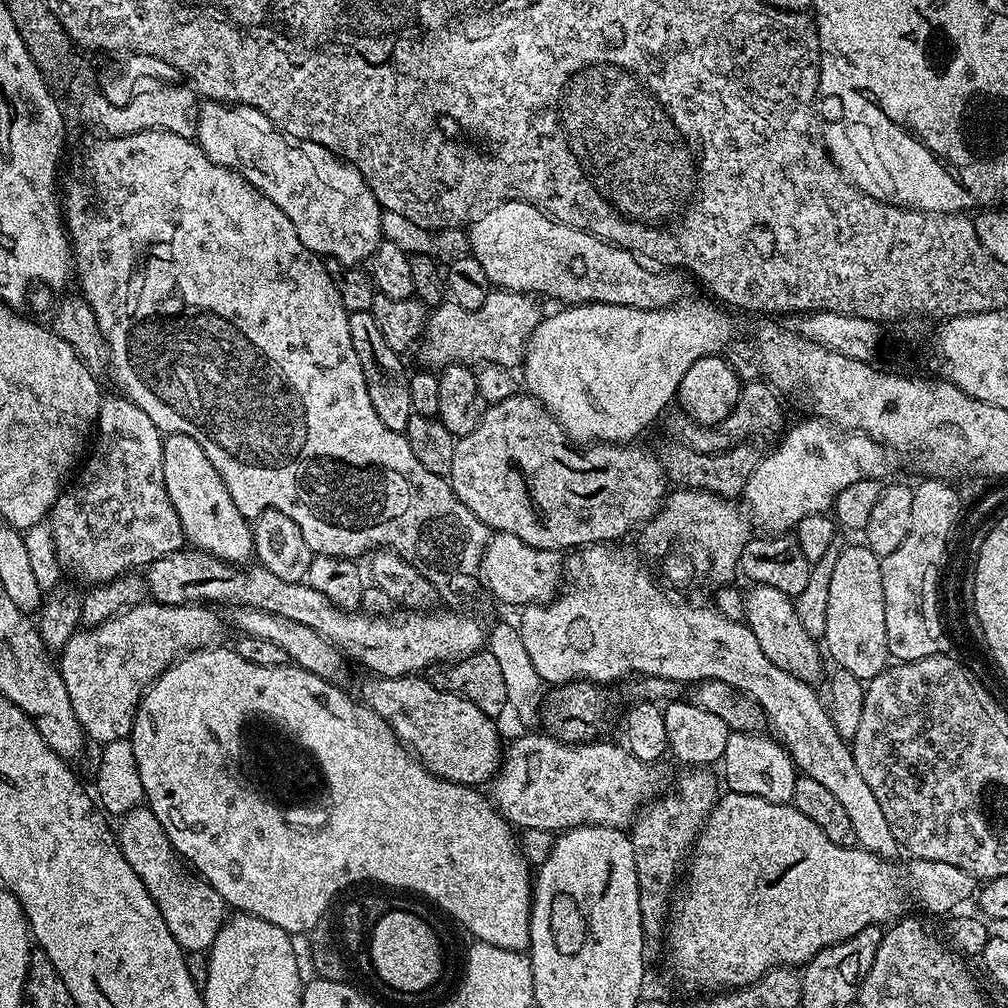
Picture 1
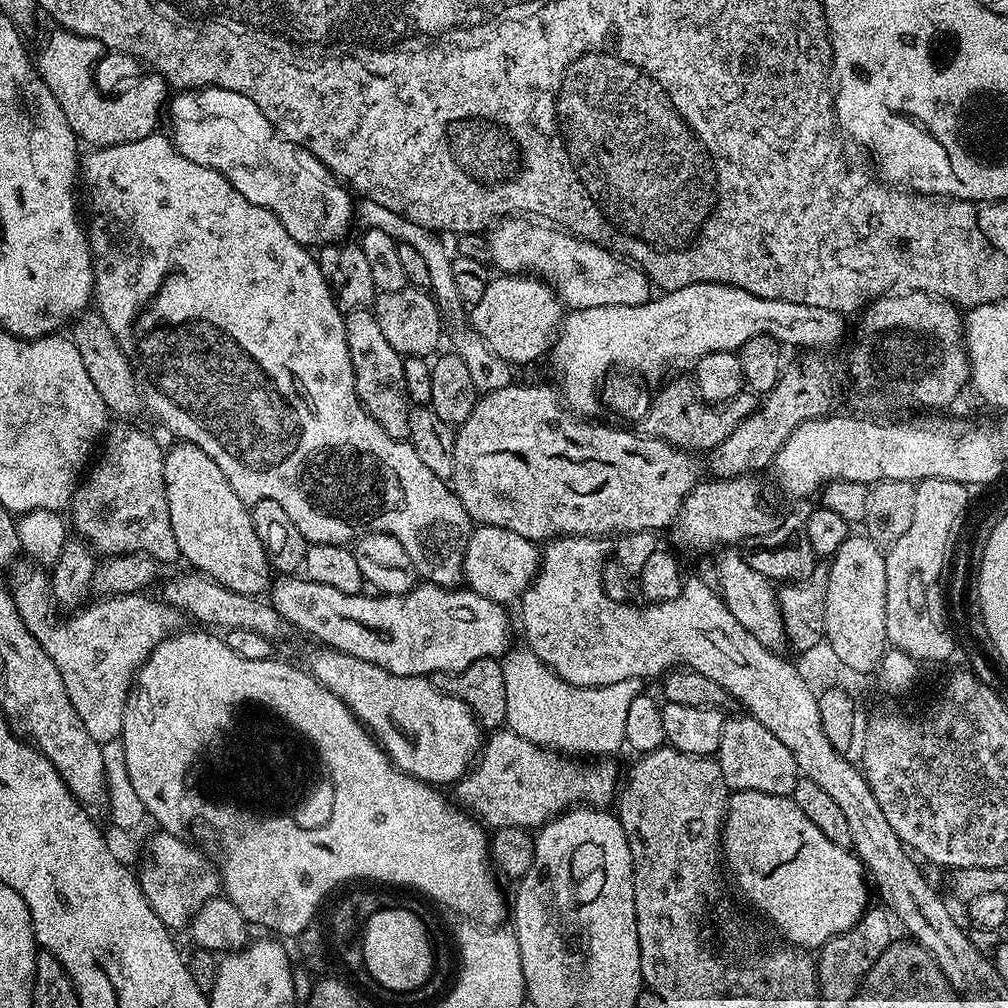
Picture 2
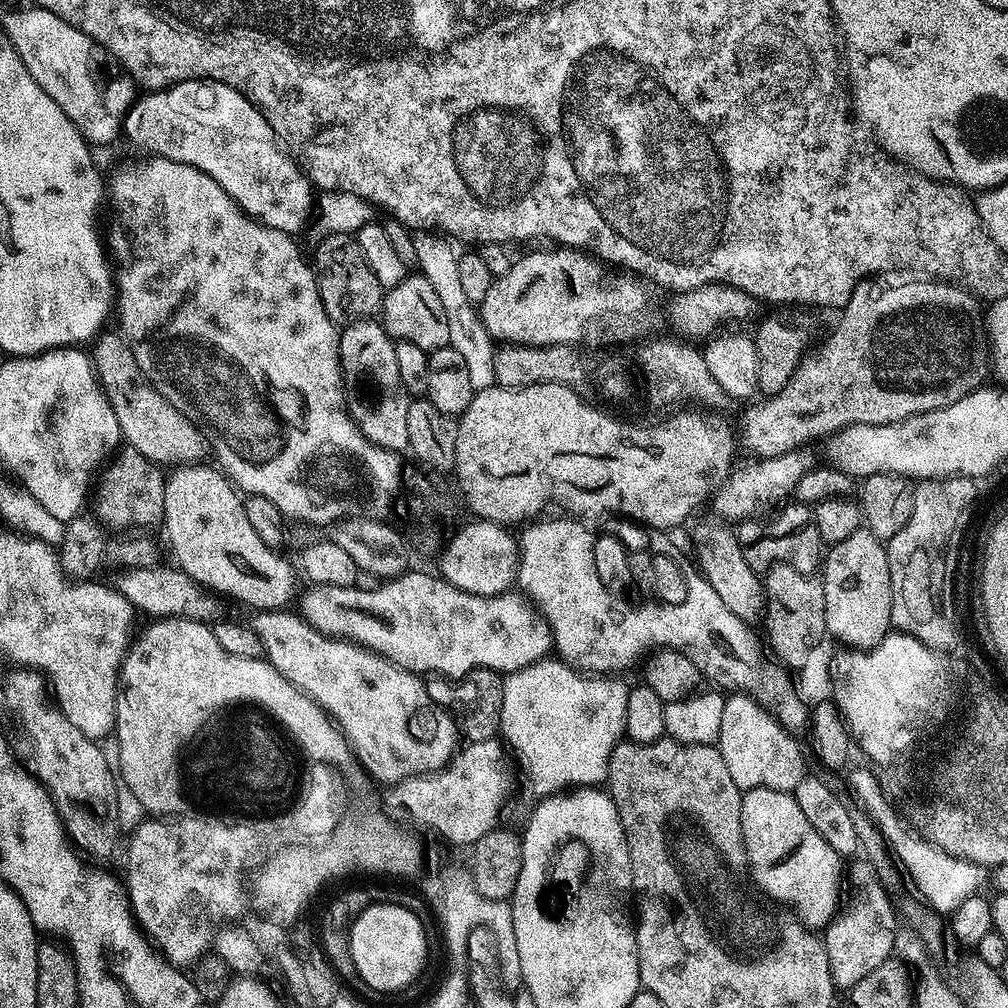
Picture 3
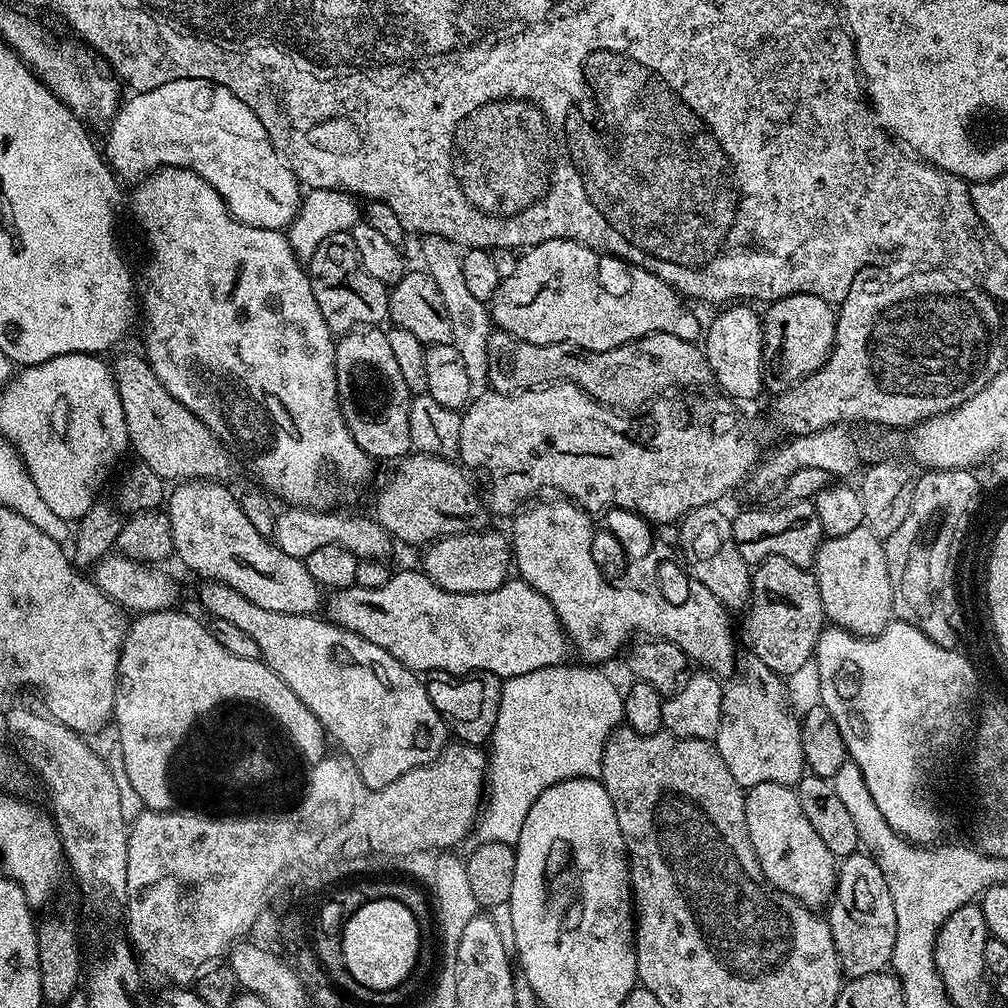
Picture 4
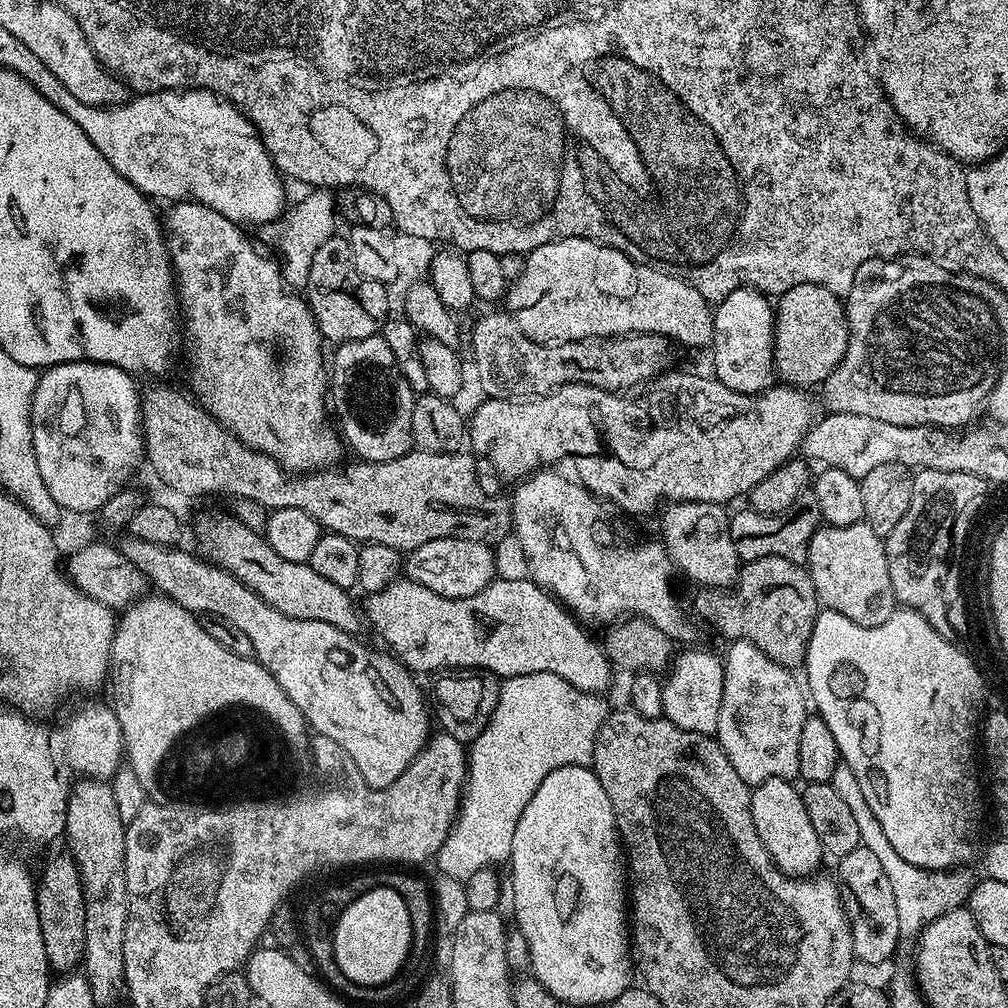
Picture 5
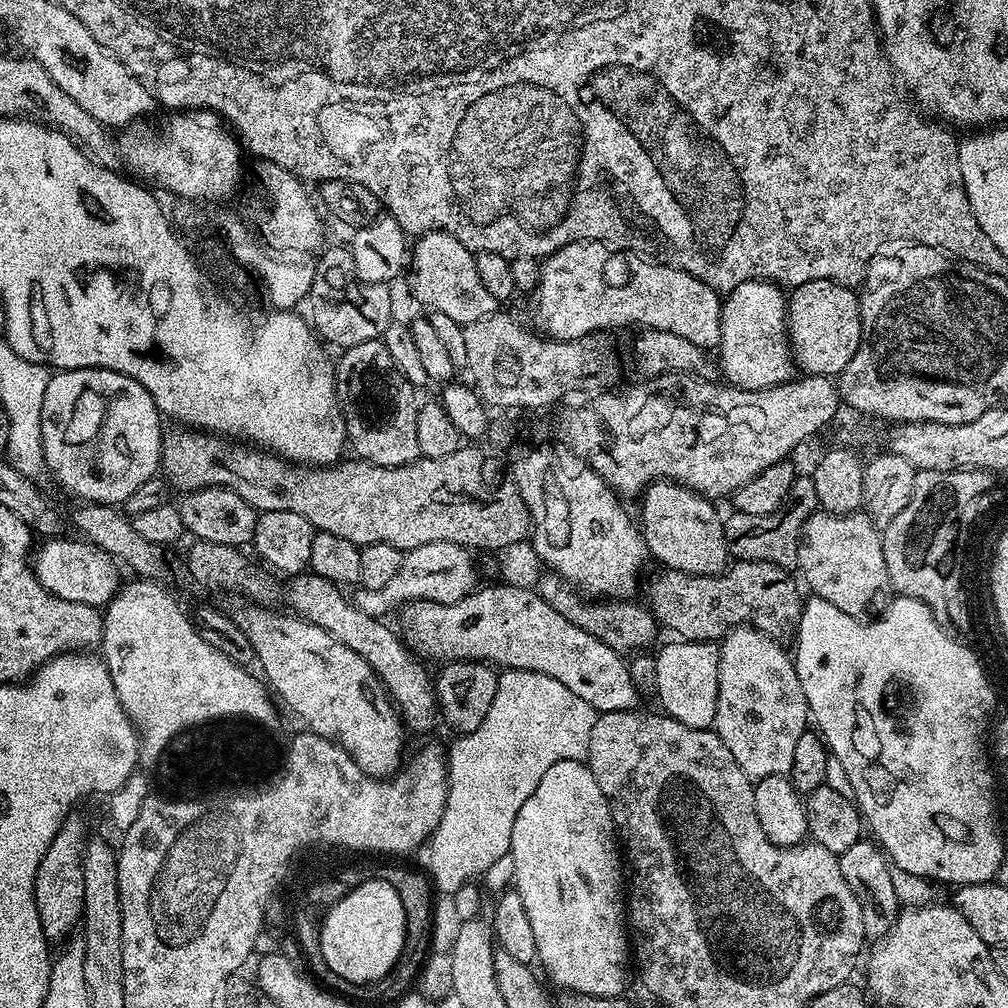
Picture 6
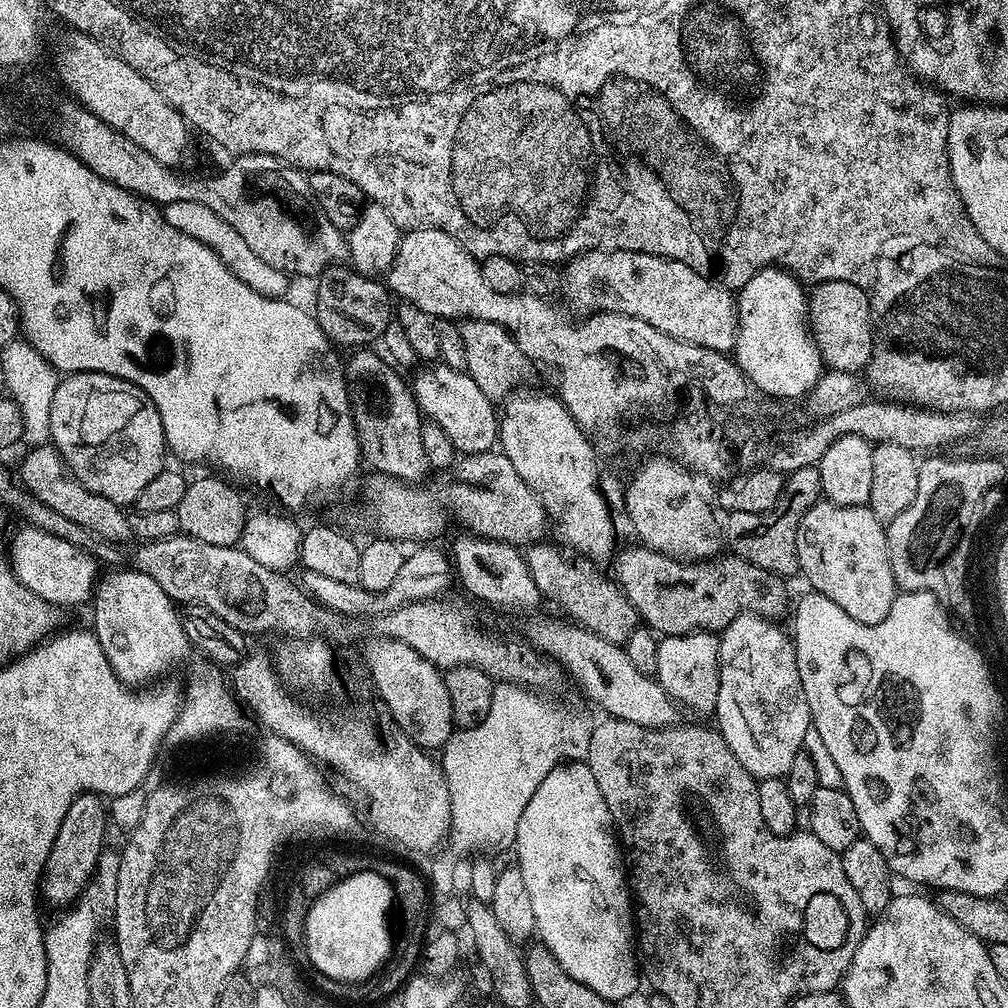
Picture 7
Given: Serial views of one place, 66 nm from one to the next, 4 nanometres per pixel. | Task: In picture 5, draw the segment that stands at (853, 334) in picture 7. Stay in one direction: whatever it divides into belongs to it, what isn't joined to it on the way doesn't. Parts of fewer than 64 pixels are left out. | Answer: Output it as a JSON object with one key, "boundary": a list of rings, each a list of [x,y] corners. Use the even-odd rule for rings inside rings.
{"boundary":[[[803,284],[794,286],[794,290],[786,290],[775,301],[776,329],[772,343],[772,362],[774,372],[780,376],[785,385],[793,388],[811,389],[811,384],[823,385],[826,377],[840,365],[848,349],[848,314],[846,304],[839,296],[835,296],[826,286]]]}

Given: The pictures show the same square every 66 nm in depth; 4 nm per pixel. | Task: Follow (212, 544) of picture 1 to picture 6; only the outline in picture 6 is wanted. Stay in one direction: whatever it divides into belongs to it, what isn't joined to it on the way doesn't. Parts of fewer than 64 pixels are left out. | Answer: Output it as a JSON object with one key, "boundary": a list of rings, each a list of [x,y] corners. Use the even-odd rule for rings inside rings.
{"boundary":[[[315,574],[293,575],[288,582],[288,588],[286,584],[286,600],[288,596],[288,604],[292,607],[289,609],[299,616],[301,620],[308,620],[314,626],[322,626],[322,630],[326,630],[335,640],[342,642],[342,646],[350,646],[350,650],[354,650],[354,654],[362,654],[362,658],[366,658],[368,665],[379,674],[380,681],[384,683],[384,689],[391,696],[392,703],[396,705],[403,719],[405,729],[409,733],[428,732],[435,726],[436,720],[438,724],[436,690],[430,676],[428,680],[428,672],[423,668],[425,665],[421,663],[415,652],[411,652],[407,644],[404,643],[403,639],[393,629],[392,633],[384,625],[385,621],[383,619],[370,614],[362,614],[362,610],[358,610],[347,595],[343,596],[340,593],[343,592],[341,585],[332,584],[321,576]]]}

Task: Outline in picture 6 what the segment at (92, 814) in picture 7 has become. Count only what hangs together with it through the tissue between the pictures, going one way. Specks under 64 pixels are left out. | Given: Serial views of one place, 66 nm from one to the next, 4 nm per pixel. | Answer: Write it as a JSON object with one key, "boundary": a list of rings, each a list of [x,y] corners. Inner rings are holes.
{"boundary":[[[73,810],[62,822],[58,834],[54,834],[54,842],[50,842],[50,850],[42,854],[42,862],[38,862],[38,874],[34,878],[34,902],[38,906],[38,922],[42,922],[42,934],[50,942],[64,942],[77,931],[84,918],[84,849],[88,846],[90,833],[88,824],[80,810]]]}

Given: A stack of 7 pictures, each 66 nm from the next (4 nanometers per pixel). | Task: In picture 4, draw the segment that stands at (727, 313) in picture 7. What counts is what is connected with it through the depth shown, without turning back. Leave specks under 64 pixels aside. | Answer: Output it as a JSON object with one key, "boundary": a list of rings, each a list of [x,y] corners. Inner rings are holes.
{"boundary":[[[547,240],[519,257],[514,274],[501,279],[490,302],[491,323],[501,332],[534,344],[564,343],[580,350],[604,352],[621,347],[652,332],[665,332],[678,338],[699,341],[702,324],[687,308],[685,297],[662,278],[636,264],[625,264],[617,256],[601,254],[573,240]]]}

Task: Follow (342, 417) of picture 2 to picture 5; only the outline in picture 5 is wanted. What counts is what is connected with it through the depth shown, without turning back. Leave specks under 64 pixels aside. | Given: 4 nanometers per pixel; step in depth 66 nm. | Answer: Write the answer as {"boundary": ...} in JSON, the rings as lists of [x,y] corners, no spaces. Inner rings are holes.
{"boundary":[[[189,198],[187,200],[182,200],[171,205],[172,208],[168,212],[168,217],[165,215],[162,220],[162,227],[164,229],[164,238],[168,242],[168,257],[172,259],[172,270],[174,273],[174,279],[176,282],[176,295],[178,297],[178,308],[182,313],[182,352],[183,355],[188,355],[188,384],[192,387],[191,395],[198,398],[199,403],[207,410],[210,415],[217,420],[223,428],[227,428],[228,431],[233,432],[239,438],[239,440],[246,445],[247,448],[253,448],[255,452],[261,452],[267,456],[273,456],[282,467],[287,468],[290,472],[295,472],[297,474],[303,474],[305,472],[319,472],[321,470],[327,470],[333,466],[339,465],[340,460],[340,448],[342,449],[342,440],[335,431],[331,432],[330,429],[324,425],[324,404],[326,408],[326,397],[330,392],[330,376],[326,371],[326,356],[324,360],[324,348],[325,345],[322,343],[322,337],[318,326],[316,325],[316,319],[312,316],[312,311],[308,308],[308,301],[303,295],[295,296],[297,294],[288,284],[285,283],[284,273],[282,271],[281,265],[276,264],[268,256],[263,256],[258,249],[252,245],[252,240],[247,236],[245,229],[239,224],[235,224],[230,218],[226,218],[222,214],[218,214],[218,210],[212,210],[210,206],[205,204],[199,204],[194,198]]]}

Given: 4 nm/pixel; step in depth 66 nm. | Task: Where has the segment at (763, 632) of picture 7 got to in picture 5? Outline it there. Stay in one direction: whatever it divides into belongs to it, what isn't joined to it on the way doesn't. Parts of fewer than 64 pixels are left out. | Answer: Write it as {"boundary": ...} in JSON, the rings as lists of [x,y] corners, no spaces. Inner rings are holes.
{"boundary":[[[733,640],[727,647],[728,653],[722,656],[724,685],[716,739],[742,782],[755,786],[766,782],[766,778],[795,781],[800,774],[798,738],[802,734],[802,722],[810,714],[801,681],[799,684],[789,669],[766,658],[748,640]]]}

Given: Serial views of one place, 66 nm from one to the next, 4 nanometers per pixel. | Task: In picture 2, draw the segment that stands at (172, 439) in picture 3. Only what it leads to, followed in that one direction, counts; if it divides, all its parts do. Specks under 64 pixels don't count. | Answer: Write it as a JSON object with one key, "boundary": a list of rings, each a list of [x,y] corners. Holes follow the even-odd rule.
{"boundary":[[[85,310],[75,317],[71,328],[70,338],[75,342],[78,354],[82,354],[82,366],[86,366],[86,374],[90,374],[90,382],[94,382],[98,394],[102,394],[102,402],[106,402],[109,413],[116,415],[117,412],[120,418],[136,418],[132,416],[142,412],[140,387],[136,384],[130,362],[122,346],[118,346],[118,338],[111,332],[110,326],[106,326],[99,312]]]}

